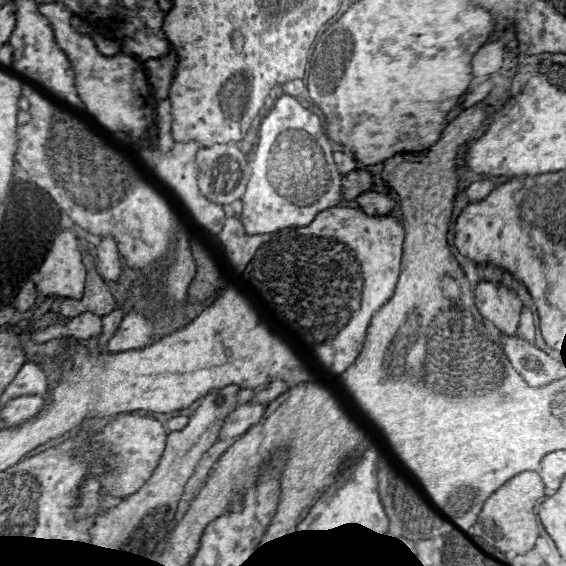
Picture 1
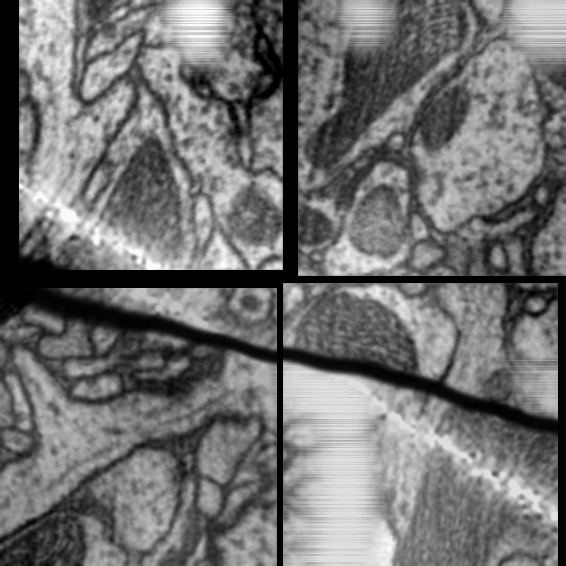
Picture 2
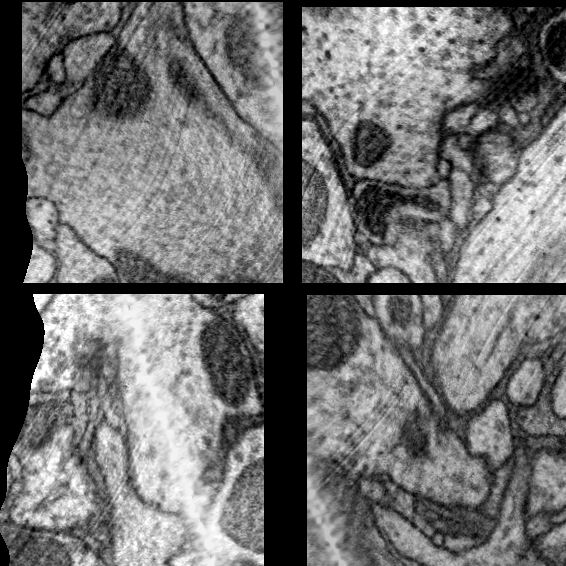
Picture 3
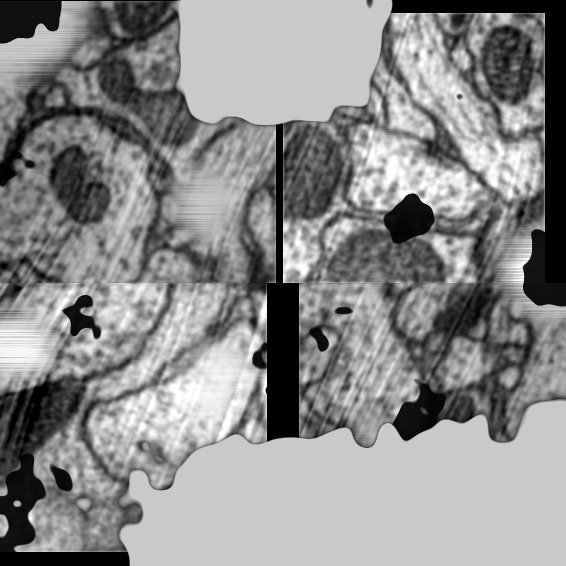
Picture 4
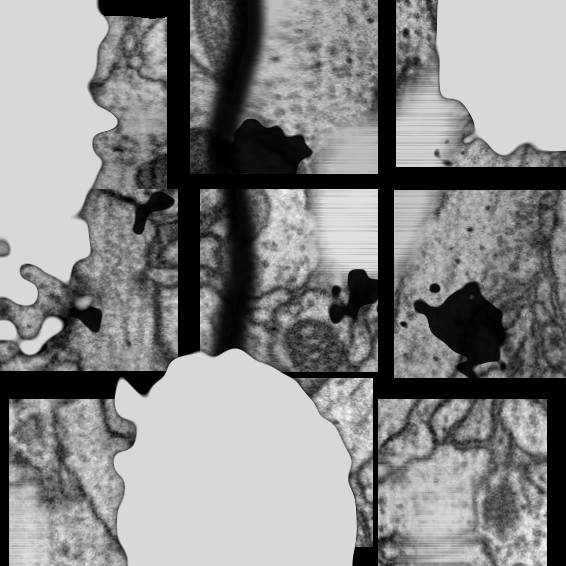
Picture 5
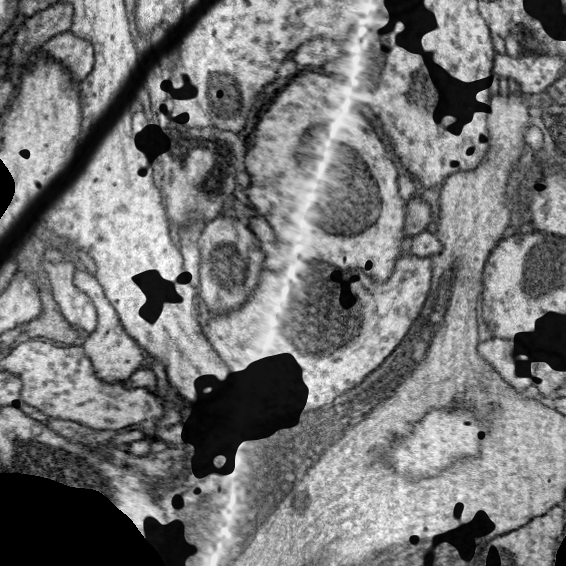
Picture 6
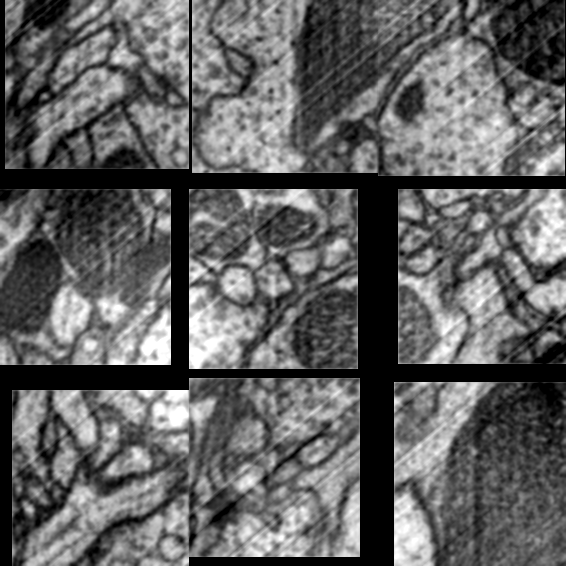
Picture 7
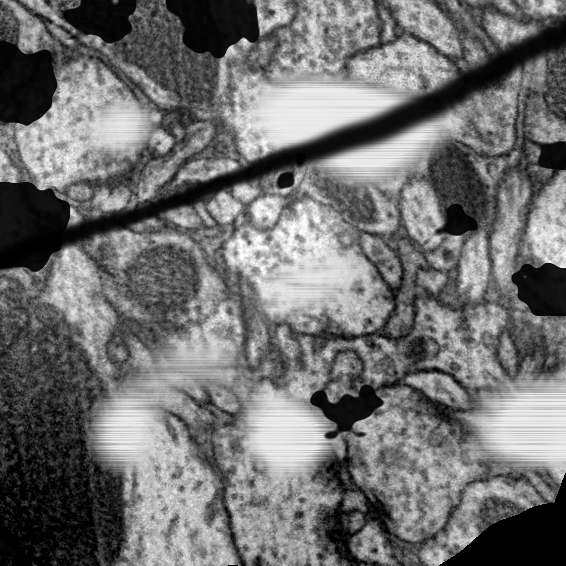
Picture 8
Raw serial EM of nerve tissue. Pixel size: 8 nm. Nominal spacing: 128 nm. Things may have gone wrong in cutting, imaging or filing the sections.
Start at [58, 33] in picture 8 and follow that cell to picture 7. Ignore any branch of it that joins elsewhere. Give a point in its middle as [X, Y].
[470, 5]

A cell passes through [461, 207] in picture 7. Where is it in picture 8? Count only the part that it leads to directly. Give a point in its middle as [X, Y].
[113, 201]

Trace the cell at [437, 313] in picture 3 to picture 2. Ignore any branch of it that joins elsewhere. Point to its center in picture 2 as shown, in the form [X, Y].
[250, 206]

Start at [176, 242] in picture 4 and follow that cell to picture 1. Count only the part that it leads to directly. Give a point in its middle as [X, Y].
[371, 203]

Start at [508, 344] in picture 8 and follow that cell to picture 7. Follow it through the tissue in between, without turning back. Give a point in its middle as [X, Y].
[49, 434]

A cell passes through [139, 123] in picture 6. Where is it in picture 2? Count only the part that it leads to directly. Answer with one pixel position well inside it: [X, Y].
[203, 226]

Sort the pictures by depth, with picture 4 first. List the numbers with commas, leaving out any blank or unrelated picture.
4, 5, 6, 3, 1, 2, 7, 8

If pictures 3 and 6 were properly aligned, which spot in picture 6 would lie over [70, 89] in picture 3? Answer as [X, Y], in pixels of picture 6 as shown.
[530, 389]

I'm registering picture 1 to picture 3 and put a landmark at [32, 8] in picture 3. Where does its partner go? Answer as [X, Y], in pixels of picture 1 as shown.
[561, 252]

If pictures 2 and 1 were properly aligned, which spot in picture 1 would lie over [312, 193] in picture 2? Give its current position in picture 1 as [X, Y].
[235, 140]

